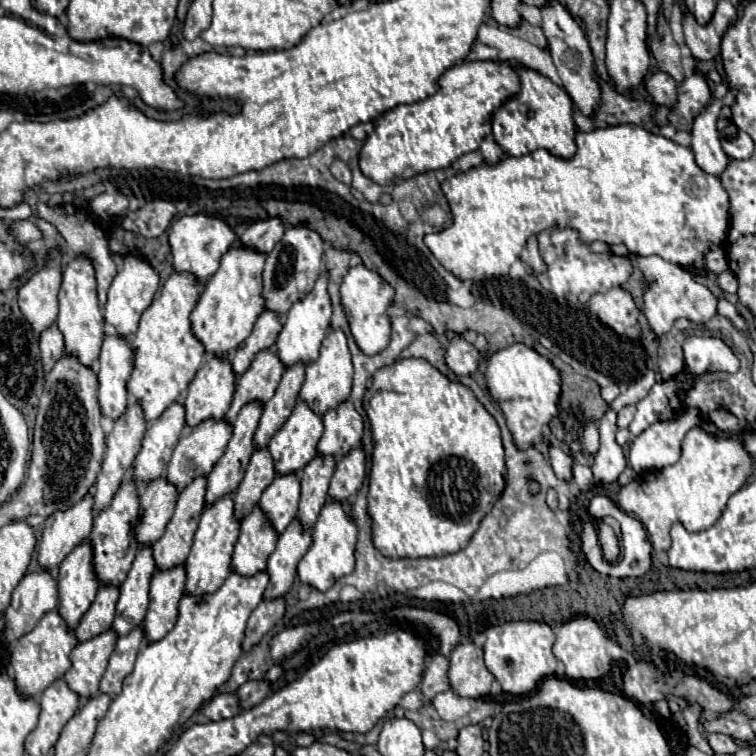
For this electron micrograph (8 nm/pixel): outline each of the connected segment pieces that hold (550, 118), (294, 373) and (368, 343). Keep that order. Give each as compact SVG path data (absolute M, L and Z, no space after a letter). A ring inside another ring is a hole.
M519 66L517 68L521 76L521 92L507 100L495 114L493 114L493 136L497 144L509 154L509 156L525 156L529 152L535 152L539 148L551 152L559 158L573 158L577 146L575 146L575 110L573 100L569 94L555 86L547 76Z
M297 362L297 366L289 366L289 370L285 370L275 396L263 406L263 416L259 420L259 426L257 426L257 432L253 438L257 448L267 448L273 434L285 424L285 420L289 418L289 414L299 398L303 380L305 380L303 362Z
M357 264L343 278L341 304L347 312L347 318L351 324L351 334L355 336L357 346L369 356L379 354L381 350L385 350L389 346L391 318L387 316L387 310L393 306L393 296L395 296L393 286L389 286L375 270L367 268L365 264Z

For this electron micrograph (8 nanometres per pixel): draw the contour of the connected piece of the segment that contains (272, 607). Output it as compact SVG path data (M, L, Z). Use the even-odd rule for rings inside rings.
M285 598L263 600L247 622L243 648L249 652L283 618L283 614L285 614Z

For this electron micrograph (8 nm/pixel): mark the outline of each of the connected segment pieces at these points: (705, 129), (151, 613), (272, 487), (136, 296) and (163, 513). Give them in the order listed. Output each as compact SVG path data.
M729 89L723 99L714 98L693 122L691 150L695 152L695 160L699 168L705 170L707 174L719 176L727 168L727 154L721 150L721 144L719 144L717 118L723 106L733 104L735 94L737 94L735 90Z
M177 564L167 570L157 570L149 590L149 610L143 622L143 630L149 642L163 638L177 620L177 602L185 592L185 566Z
M295 472L277 474L275 480L265 488L259 504L273 522L273 528L281 534L287 524L297 516L299 476Z
M125 254L123 256L123 270L117 272L117 276L111 282L109 298L105 306L105 322L113 324L119 336L131 338L137 332L141 314L149 308L153 302L153 296L159 288L159 274L153 270L153 266L141 256L141 254Z
M165 476L145 482L141 486L141 520L135 530L139 544L153 544L161 538L169 518L173 516L177 496L177 486L169 482Z

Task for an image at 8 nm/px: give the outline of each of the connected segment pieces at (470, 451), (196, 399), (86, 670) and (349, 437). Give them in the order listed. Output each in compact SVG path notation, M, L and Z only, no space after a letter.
M405 358L405 360L397 360L393 364L389 364L389 366L383 366L373 376L371 388L383 388L379 392L373 392L371 396L365 396L365 410L367 410L371 430L373 430L373 440L375 440L375 450L373 450L373 458L371 458L373 466L371 466L371 474L369 474L369 496L367 496L367 500L369 500L367 508L369 508L369 516L373 520L373 544L377 546L377 550L381 554L385 554L389 558L445 556L445 554L463 550L469 544L475 530L479 528L485 514L489 514L489 510L493 508L493 504L497 502L497 498L501 496L501 492L505 488L507 468L505 468L505 454L503 454L503 444L501 444L501 430L499 430L495 418L475 398L475 394L469 386L465 386L457 380L449 380L435 366L429 366L429 362L425 362L423 358Z
M205 354L185 398L187 424L195 426L205 418L223 418L233 400L235 382L237 376L227 356Z
M107 630L87 642L79 642L71 652L71 670L65 672L65 682L79 696L93 696L99 692L101 676L107 668L107 660L115 648L117 632Z
M351 400L337 404L333 410L323 414L325 432L317 444L321 454L333 454L335 458L345 456L351 448L361 444L363 436L363 418L355 410Z

